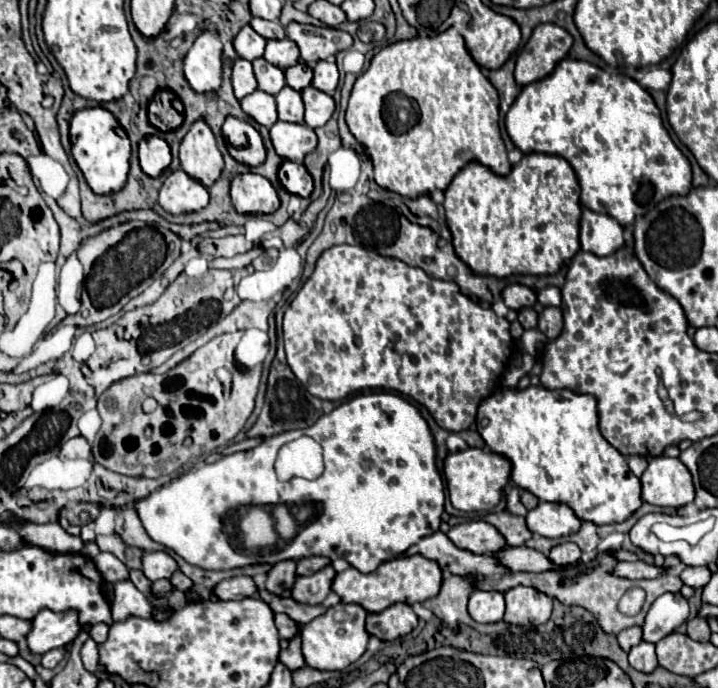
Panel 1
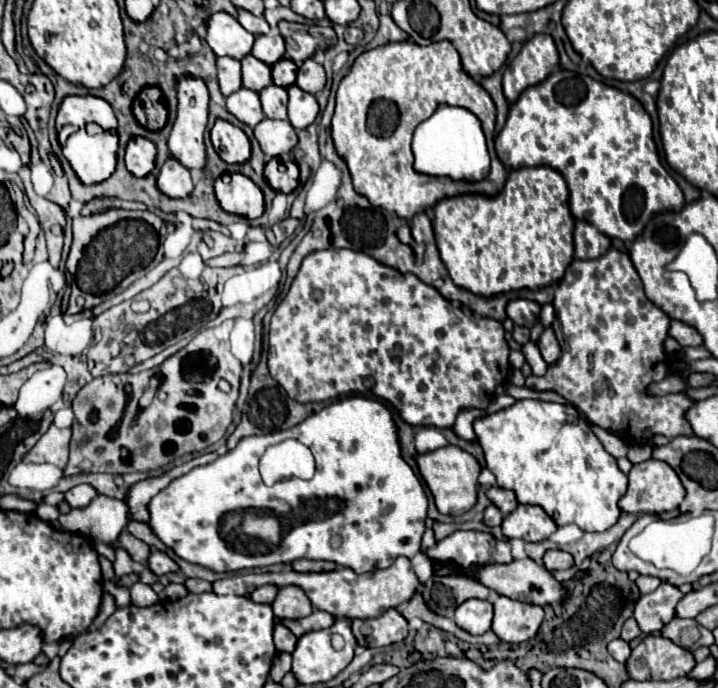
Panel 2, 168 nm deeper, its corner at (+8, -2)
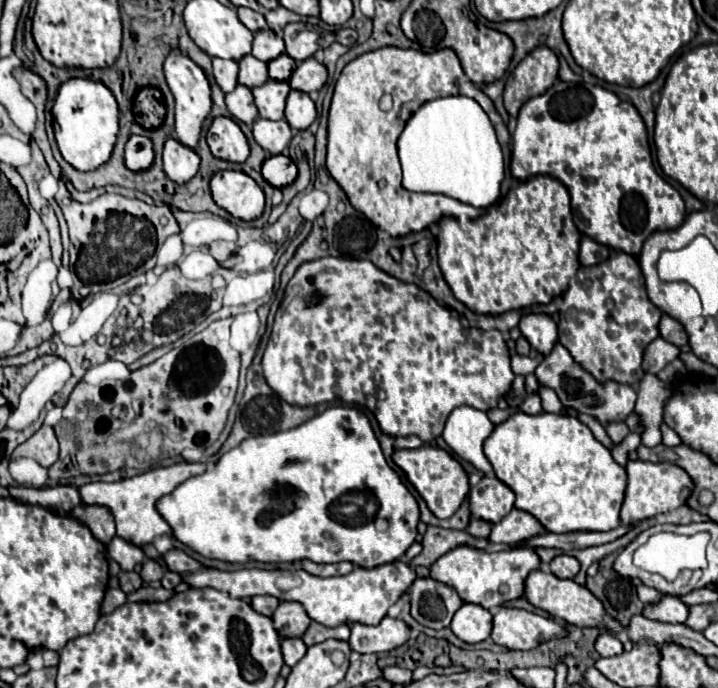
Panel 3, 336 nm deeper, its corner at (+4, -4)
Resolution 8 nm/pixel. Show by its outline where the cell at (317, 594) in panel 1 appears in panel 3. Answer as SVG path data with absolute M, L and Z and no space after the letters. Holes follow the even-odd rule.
M282 601L272 615L272 621L282 639L302 637L310 625L310 617L306 615L304 607L294 601Z

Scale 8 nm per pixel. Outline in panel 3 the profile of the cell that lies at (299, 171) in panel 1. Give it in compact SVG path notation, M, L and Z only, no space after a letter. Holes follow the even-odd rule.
M272 155L262 163L262 177L278 189L294 183L296 175L298 175L296 163L286 155Z

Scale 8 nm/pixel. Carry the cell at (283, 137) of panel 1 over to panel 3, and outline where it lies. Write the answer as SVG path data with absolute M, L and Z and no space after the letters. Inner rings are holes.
M258 117L254 121L254 127L252 127L252 133L254 133L254 139L256 143L270 155L278 155L282 153L290 139L292 139L292 131L290 131L290 125L282 119L282 121L268 121L268 119L262 119Z

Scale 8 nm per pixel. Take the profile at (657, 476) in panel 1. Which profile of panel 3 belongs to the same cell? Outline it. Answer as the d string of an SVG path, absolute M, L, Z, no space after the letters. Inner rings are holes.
M630 461L626 465L626 471L628 471L628 487L626 487L626 497L620 509L620 521L624 525L634 525L642 519L654 517L658 513L670 513L686 505L686 497L694 489L694 481L690 479L690 475L672 463Z

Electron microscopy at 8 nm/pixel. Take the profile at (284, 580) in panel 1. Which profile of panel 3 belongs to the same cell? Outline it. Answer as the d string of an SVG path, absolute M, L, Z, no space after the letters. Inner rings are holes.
M260 595L260 597L252 597L252 609L266 615L266 617L272 617L272 613L276 611L276 607L280 605L280 601L276 597L270 597L270 595Z

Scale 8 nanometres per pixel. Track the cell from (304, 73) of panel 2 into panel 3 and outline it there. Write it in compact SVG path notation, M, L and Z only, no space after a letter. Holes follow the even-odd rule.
M308 57L294 69L294 73L288 79L288 85L296 91L310 93L310 91L320 91L326 79L328 79L326 67L318 63L314 57Z

